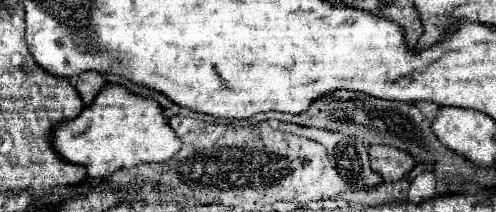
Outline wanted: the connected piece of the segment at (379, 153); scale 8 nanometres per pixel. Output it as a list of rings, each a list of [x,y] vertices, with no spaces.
[[[373,145],[369,149],[369,159],[371,159],[371,169],[381,173],[383,181],[403,179],[415,165],[409,153],[393,147],[379,147],[379,145]]]

